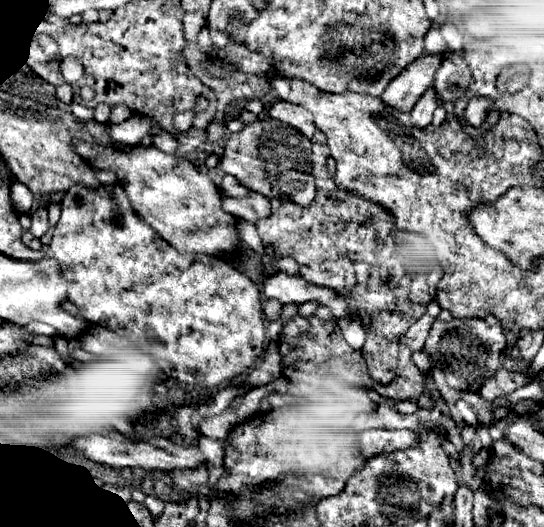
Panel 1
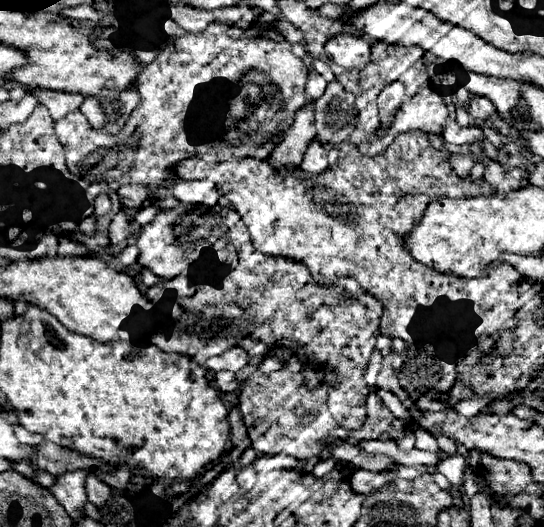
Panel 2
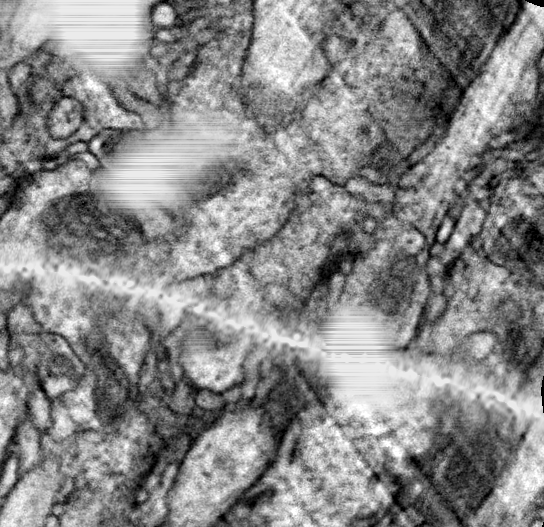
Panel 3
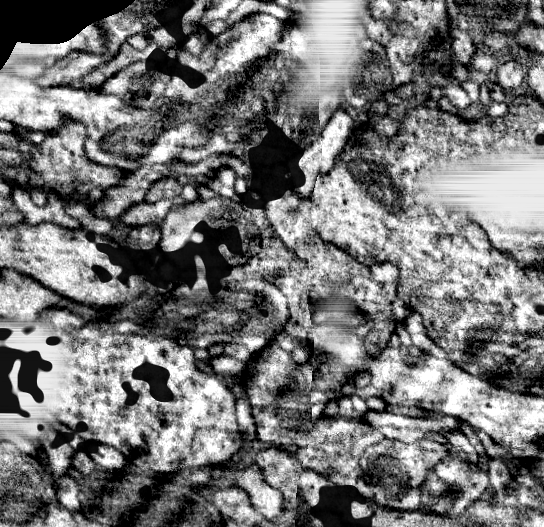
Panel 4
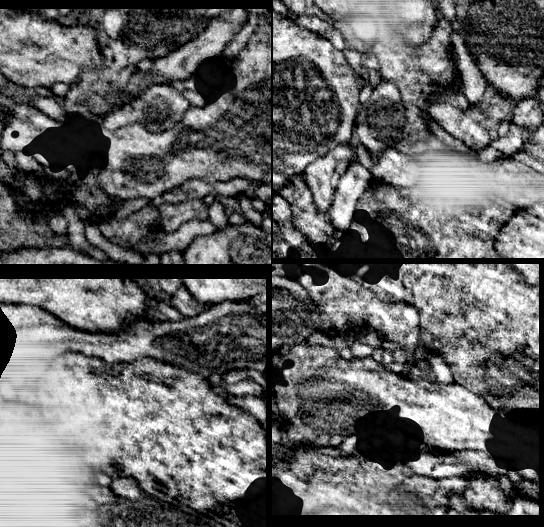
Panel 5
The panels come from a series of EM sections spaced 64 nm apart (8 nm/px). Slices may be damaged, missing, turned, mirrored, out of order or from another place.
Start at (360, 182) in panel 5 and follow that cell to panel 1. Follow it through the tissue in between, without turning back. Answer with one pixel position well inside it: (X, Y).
(423, 114)

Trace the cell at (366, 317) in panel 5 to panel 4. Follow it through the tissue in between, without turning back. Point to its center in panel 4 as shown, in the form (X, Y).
(322, 275)

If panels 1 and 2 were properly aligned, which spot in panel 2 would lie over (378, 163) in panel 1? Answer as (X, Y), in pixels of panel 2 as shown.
(288, 212)

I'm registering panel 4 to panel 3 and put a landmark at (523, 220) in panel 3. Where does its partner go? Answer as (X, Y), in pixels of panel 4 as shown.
(410, 476)

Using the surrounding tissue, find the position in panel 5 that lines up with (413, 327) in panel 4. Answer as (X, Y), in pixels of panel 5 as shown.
(434, 361)

